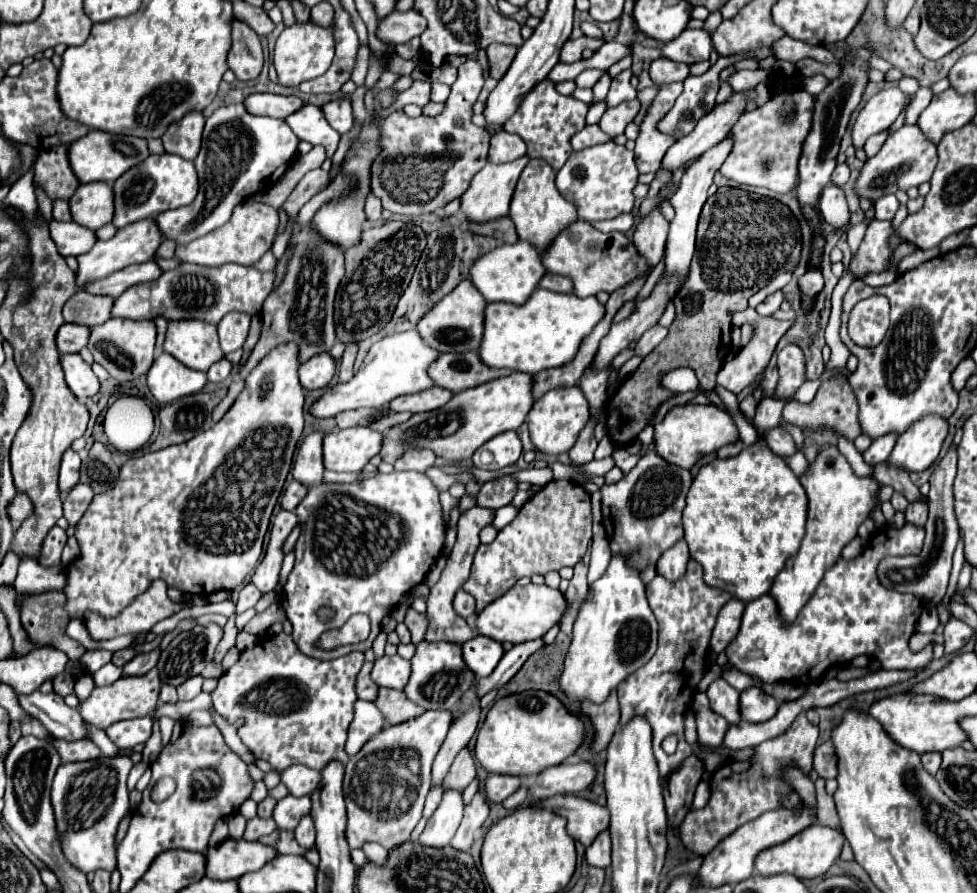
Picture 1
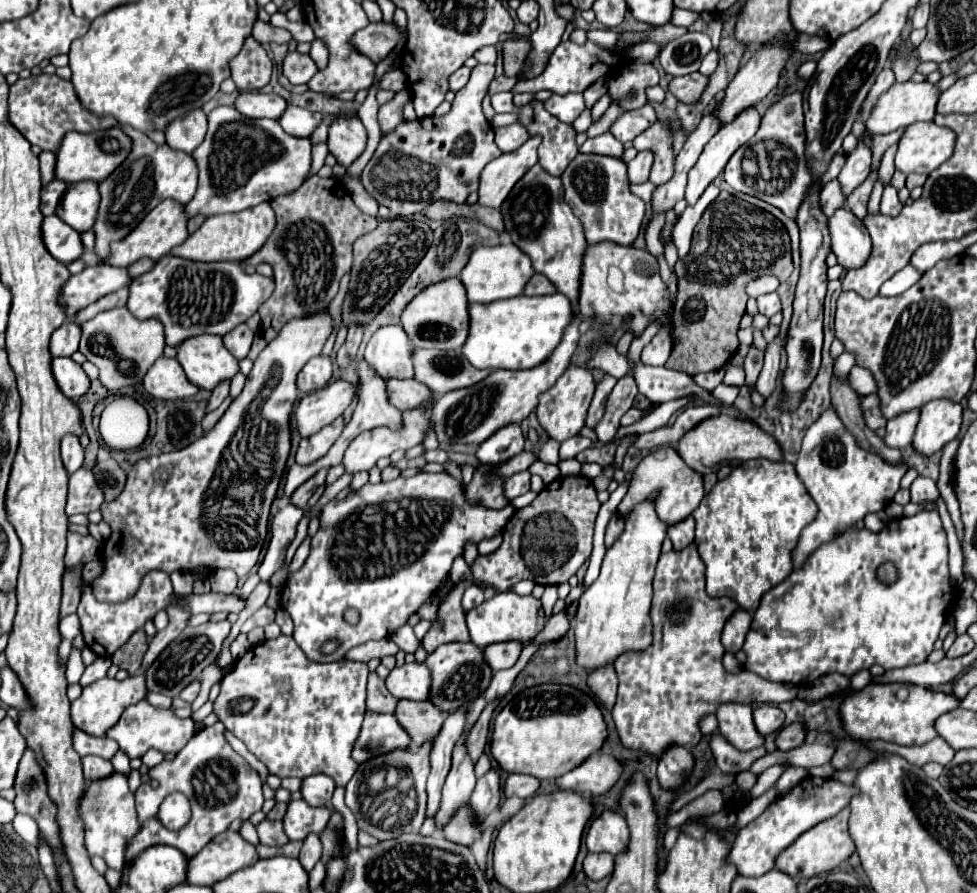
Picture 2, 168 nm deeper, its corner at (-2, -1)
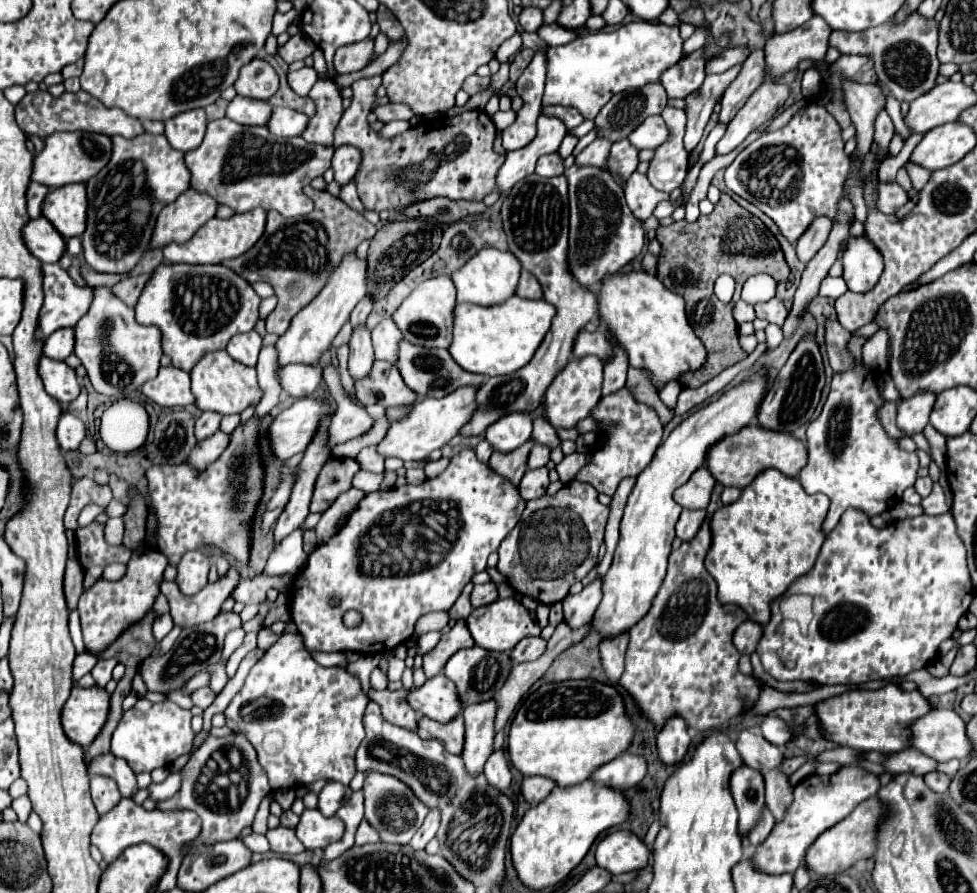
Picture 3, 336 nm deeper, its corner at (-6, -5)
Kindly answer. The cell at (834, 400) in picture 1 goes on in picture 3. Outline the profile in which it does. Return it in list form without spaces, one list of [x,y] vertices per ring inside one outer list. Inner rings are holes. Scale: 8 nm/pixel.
[[[887,401],[887,403],[881,407],[879,419],[881,419],[881,423],[883,423],[885,431],[887,431],[887,433],[889,433],[893,439],[901,439],[901,437],[905,437],[905,435],[903,435],[903,431],[897,427],[895,417],[897,417],[897,405]]]

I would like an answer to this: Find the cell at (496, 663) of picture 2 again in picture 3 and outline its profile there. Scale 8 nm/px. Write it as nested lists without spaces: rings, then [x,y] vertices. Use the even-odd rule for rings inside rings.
[[[529,637],[523,639],[521,643],[517,643],[517,647],[513,649],[513,663],[523,663],[523,661],[535,661],[539,659],[547,649],[547,639],[543,637]]]

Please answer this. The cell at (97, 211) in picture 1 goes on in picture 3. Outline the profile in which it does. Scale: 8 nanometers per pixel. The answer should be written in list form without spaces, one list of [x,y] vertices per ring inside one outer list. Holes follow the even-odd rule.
[[[73,183],[51,189],[41,205],[41,215],[59,231],[61,237],[79,237],[85,229],[85,185]]]

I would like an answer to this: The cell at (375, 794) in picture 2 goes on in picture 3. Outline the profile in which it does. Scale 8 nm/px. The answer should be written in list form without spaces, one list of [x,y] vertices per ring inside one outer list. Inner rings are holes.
[[[369,773],[363,789],[365,789],[365,819],[369,821],[371,827],[375,827],[381,841],[407,845],[413,833],[423,825],[423,819],[427,817],[429,809],[417,803],[417,797],[409,791],[409,787],[405,787],[405,783],[401,783],[399,779],[393,779],[391,775]]]

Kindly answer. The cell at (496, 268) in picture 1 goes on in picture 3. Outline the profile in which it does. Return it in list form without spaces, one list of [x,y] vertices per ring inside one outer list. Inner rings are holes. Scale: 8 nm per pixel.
[[[495,247],[481,249],[475,257],[471,257],[463,267],[451,273],[451,279],[457,289],[457,303],[477,303],[477,305],[497,305],[515,295],[515,287],[519,281],[521,265],[511,251],[499,251]]]

